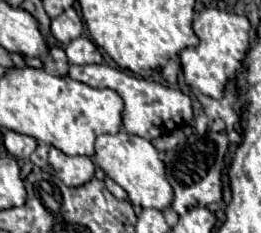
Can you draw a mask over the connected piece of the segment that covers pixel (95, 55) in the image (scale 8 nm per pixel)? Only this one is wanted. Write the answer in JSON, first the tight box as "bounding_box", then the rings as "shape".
{"bounding_box":[65,37,103,65],"shape":[[[77,37],[71,43],[67,43],[65,53],[69,57],[69,63],[75,63],[75,65],[89,65],[89,63],[101,63],[103,61],[101,51],[87,37]]]}

